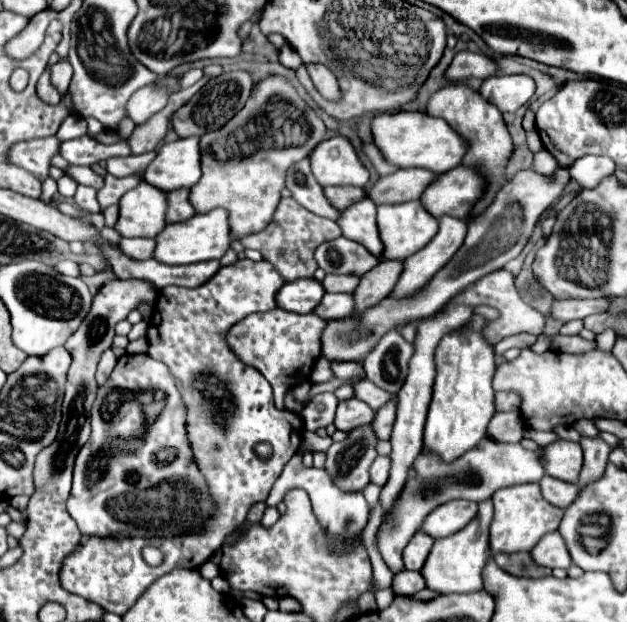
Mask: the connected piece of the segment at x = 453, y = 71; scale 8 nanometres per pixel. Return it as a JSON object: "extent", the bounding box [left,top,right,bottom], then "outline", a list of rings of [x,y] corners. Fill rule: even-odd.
{"extent":[444,51,496,81],"outline":[[[460,51],[460,53],[454,55],[444,77],[448,81],[464,81],[464,79],[470,79],[470,77],[488,79],[490,75],[494,75],[494,71],[496,71],[496,65],[490,57],[478,55],[478,53],[472,53],[472,51]]]}

